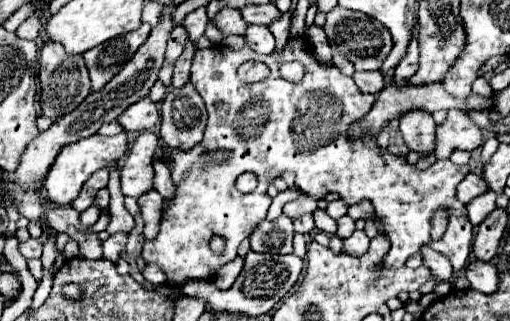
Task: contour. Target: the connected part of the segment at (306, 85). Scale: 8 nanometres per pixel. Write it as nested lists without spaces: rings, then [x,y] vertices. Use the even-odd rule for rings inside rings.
[[[303,38],[288,41],[285,48],[270,55],[273,55],[273,65],[272,56],[269,56],[268,61],[271,76],[263,82],[241,84],[237,80],[237,68],[247,60],[261,60],[263,62],[263,60],[267,60],[267,56],[253,52],[251,48],[229,50],[225,46],[195,52],[193,66],[191,66],[191,82],[195,84],[197,92],[201,94],[201,98],[205,102],[205,108],[209,112],[209,122],[207,122],[207,128],[205,128],[205,136],[197,146],[193,146],[191,150],[185,150],[185,152],[183,150],[169,150],[169,156],[167,156],[165,162],[167,162],[171,176],[173,176],[175,196],[171,196],[169,200],[163,202],[163,216],[161,216],[159,234],[153,240],[143,238],[141,256],[143,256],[145,264],[161,266],[165,276],[167,276],[167,284],[171,288],[179,288],[187,280],[207,280],[207,278],[211,278],[227,262],[231,262],[237,256],[237,246],[251,234],[253,226],[265,218],[265,214],[271,206],[271,200],[273,200],[267,194],[269,184],[283,172],[295,172],[299,176],[295,180],[297,188],[301,188],[301,192],[305,192],[313,198],[325,198],[327,194],[337,192],[349,206],[363,200],[363,198],[373,202],[375,214],[379,218],[383,218],[385,236],[389,236],[389,240],[391,240],[391,248],[389,248],[389,252],[387,252],[387,256],[383,258],[383,264],[381,264],[383,270],[399,270],[401,266],[405,266],[409,254],[417,254],[423,244],[429,244],[433,250],[437,250],[439,254],[449,258],[449,262],[453,266],[453,274],[459,274],[465,268],[469,254],[471,254],[473,224],[467,218],[465,204],[461,204],[457,200],[455,188],[463,180],[463,176],[469,172],[469,168],[457,166],[451,160],[437,160],[427,170],[415,170],[403,158],[393,156],[389,152],[379,152],[377,142],[349,142],[347,140],[349,124],[359,120],[361,116],[365,116],[371,110],[373,104],[375,104],[375,96],[359,92],[353,78],[343,76],[335,66],[321,66],[319,60],[313,56],[307,40],[303,40]],[[295,60],[303,60],[305,71],[303,79],[296,84],[285,80],[279,72],[281,63]],[[276,90],[286,90],[286,97],[284,98],[286,112],[284,112],[283,106],[278,107],[275,101],[275,105],[273,105],[275,113],[271,112],[269,120],[261,128],[261,134],[257,134],[253,138],[243,138],[241,132],[237,130],[237,120],[241,118],[245,108],[251,108],[251,106],[257,106],[257,104],[268,107],[274,103],[274,101],[270,101],[270,97],[276,98],[278,94],[281,94],[280,99],[283,99],[282,93]],[[292,104],[299,105],[299,112],[295,112],[293,116],[293,110],[290,110]],[[294,116],[295,120],[305,120],[303,128],[294,126],[294,124],[301,124],[293,122]],[[243,172],[253,172],[259,178],[259,186],[251,194],[243,194],[235,188],[235,180]],[[437,210],[445,210],[449,214],[449,220],[447,220],[447,230],[441,236],[441,240],[433,242],[429,234],[431,234],[431,226],[433,226],[433,214]],[[213,234],[219,234],[227,240],[223,254],[213,254],[209,250],[209,238]]]

